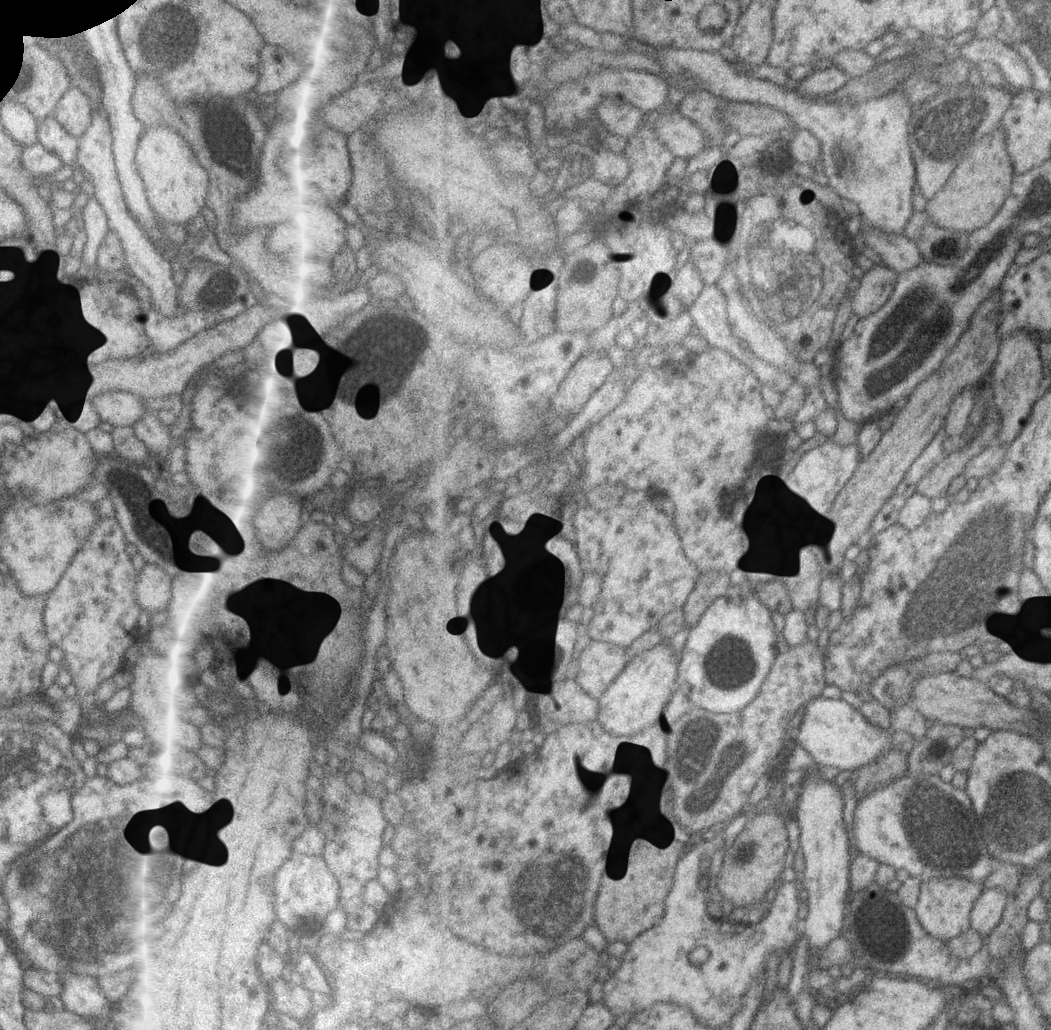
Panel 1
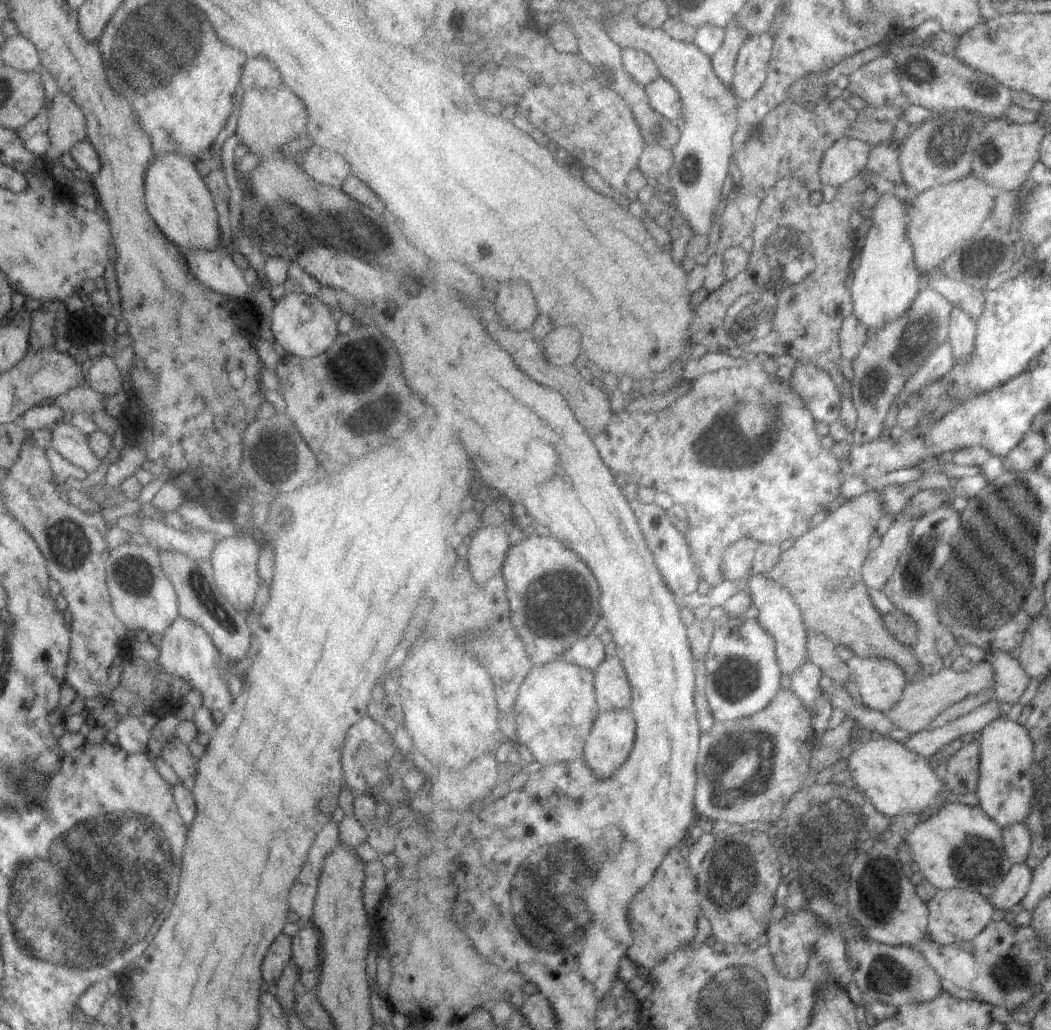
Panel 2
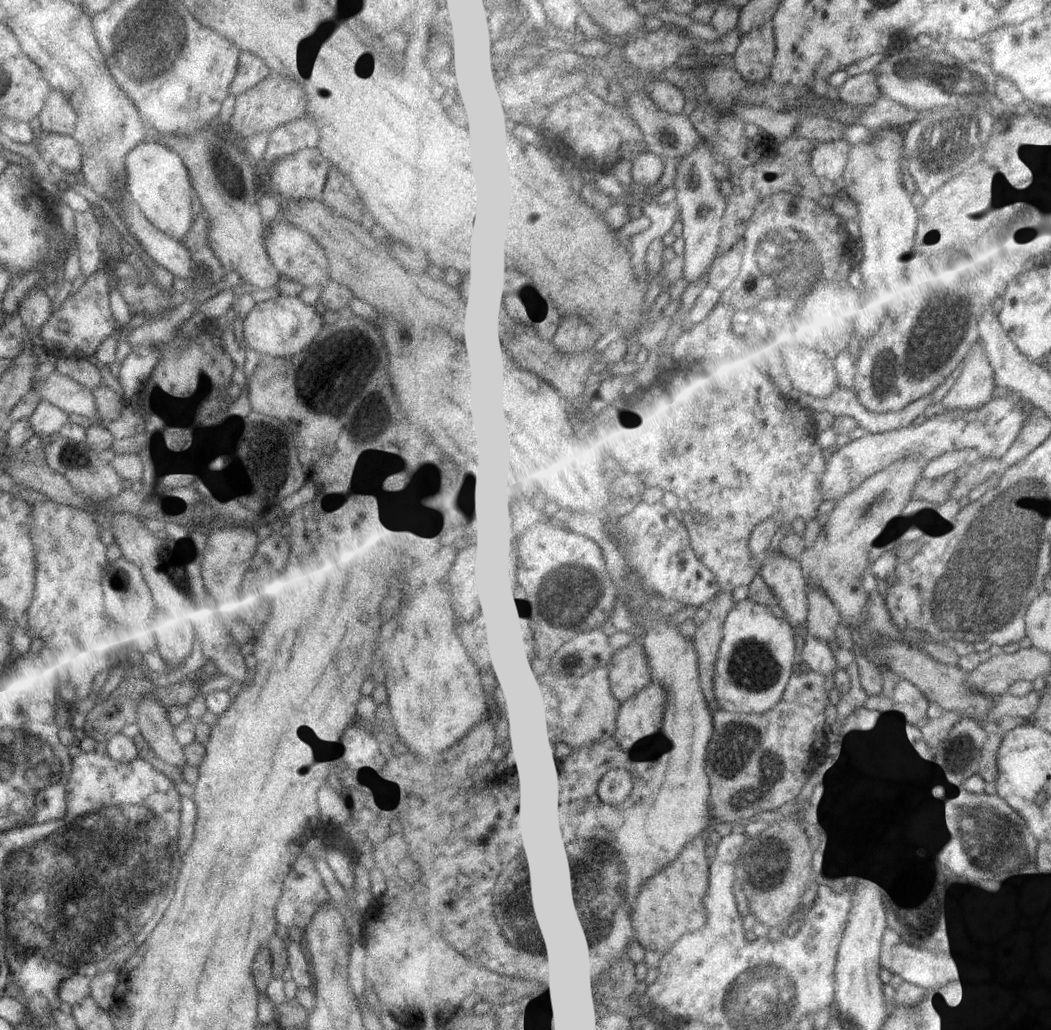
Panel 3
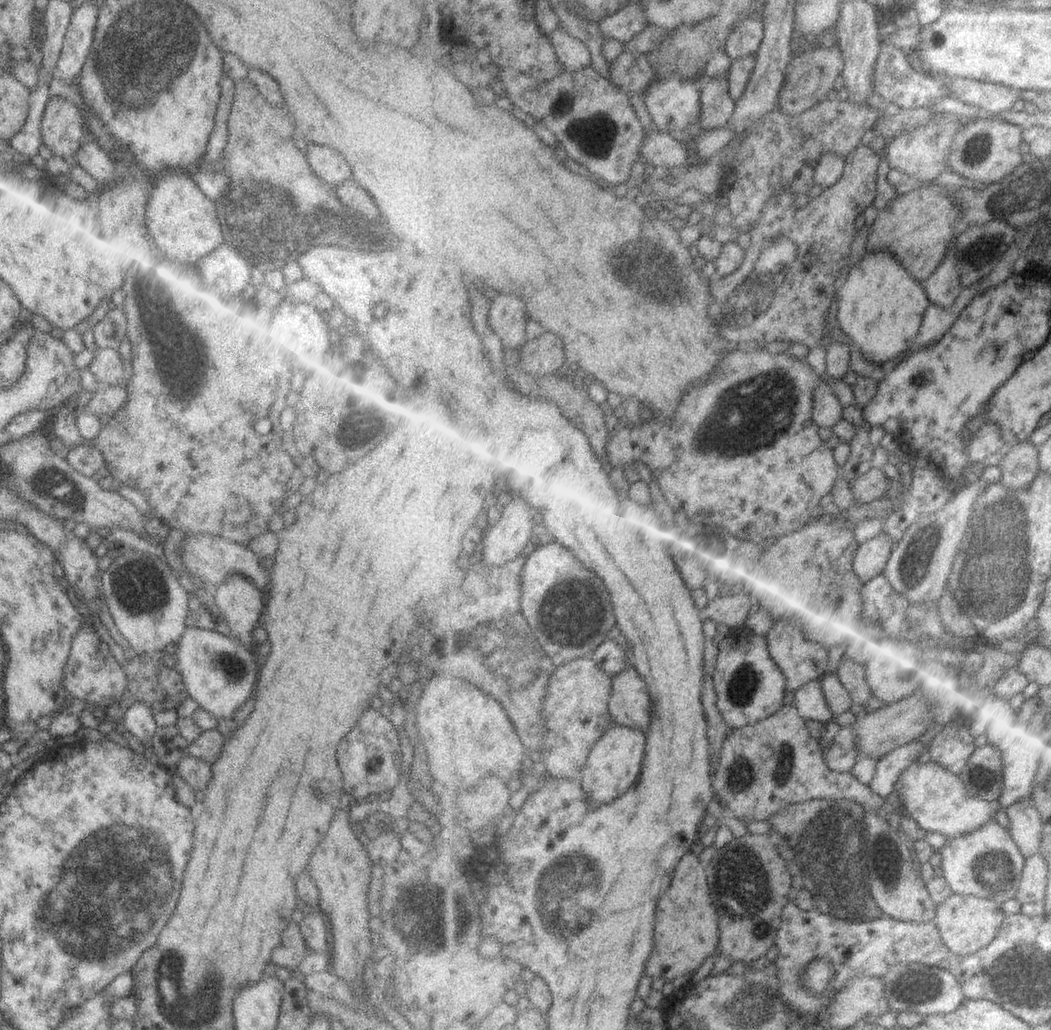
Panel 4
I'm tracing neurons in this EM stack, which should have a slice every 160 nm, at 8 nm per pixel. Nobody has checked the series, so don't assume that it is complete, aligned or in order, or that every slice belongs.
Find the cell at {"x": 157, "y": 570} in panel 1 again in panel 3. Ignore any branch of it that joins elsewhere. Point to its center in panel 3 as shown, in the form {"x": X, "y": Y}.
{"x": 127, "y": 600}

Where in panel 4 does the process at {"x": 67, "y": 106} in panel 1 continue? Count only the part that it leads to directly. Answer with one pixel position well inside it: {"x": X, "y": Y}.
{"x": 62, "y": 130}

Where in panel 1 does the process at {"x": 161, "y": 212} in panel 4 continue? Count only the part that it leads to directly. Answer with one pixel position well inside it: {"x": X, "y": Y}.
{"x": 174, "y": 184}

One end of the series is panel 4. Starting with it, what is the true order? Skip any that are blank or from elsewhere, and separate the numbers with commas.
4, 2, 3, 1

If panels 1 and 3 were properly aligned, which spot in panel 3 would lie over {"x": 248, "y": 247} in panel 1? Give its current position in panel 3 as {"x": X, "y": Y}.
{"x": 231, "y": 244}

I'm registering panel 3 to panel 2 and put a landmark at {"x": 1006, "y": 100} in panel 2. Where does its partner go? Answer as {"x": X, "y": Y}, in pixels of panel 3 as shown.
{"x": 1006, "y": 102}

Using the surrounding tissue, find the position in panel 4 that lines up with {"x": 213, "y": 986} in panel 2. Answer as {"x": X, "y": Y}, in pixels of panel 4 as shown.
{"x": 222, "y": 991}

